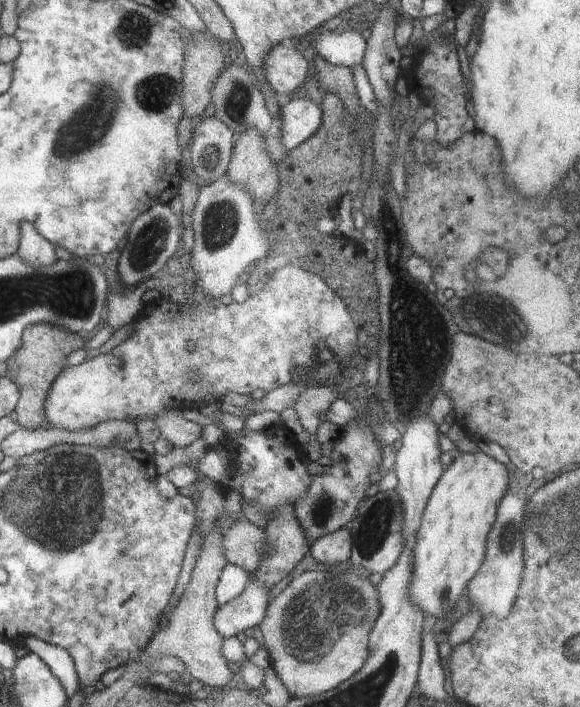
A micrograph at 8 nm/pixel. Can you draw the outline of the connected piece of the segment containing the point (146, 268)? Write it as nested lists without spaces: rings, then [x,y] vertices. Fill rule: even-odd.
[[[157,204],[138,215],[127,232],[127,242],[119,258],[119,275],[127,288],[133,288],[146,279],[161,274],[164,263],[178,248],[182,230],[186,222],[179,222],[180,214],[175,214],[167,204]]]

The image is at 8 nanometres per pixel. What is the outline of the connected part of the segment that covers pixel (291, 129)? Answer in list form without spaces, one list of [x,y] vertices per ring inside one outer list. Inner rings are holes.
[[[302,97],[279,106],[280,142],[287,151],[308,140],[320,128],[322,111],[314,101]]]

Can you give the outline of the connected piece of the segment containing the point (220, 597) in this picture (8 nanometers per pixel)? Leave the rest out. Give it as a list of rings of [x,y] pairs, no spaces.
[[[226,563],[215,586],[215,597],[219,606],[240,596],[251,581],[252,573],[237,564]]]

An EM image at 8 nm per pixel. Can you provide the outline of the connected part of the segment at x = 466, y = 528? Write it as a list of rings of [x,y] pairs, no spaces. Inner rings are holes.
[[[478,450],[473,453],[457,453],[454,455],[454,460],[448,468],[444,469],[444,472],[440,475],[428,502],[426,503],[425,509],[423,510],[421,516],[421,523],[417,532],[415,547],[413,548],[414,553],[414,566],[413,566],[413,573],[411,578],[411,585],[409,586],[409,597],[411,601],[418,605],[422,610],[423,613],[426,614],[426,618],[429,622],[435,622],[434,620],[438,620],[440,618],[446,618],[450,616],[451,610],[454,608],[460,596],[465,594],[466,584],[469,583],[469,580],[475,575],[475,572],[480,568],[482,564],[484,553],[485,553],[485,542],[490,532],[491,526],[494,524],[495,521],[495,514],[500,504],[500,501],[504,498],[504,495],[509,492],[508,484],[514,478],[516,474],[514,468],[509,464],[505,465],[502,462],[498,461],[496,458],[483,453],[482,451]]]

